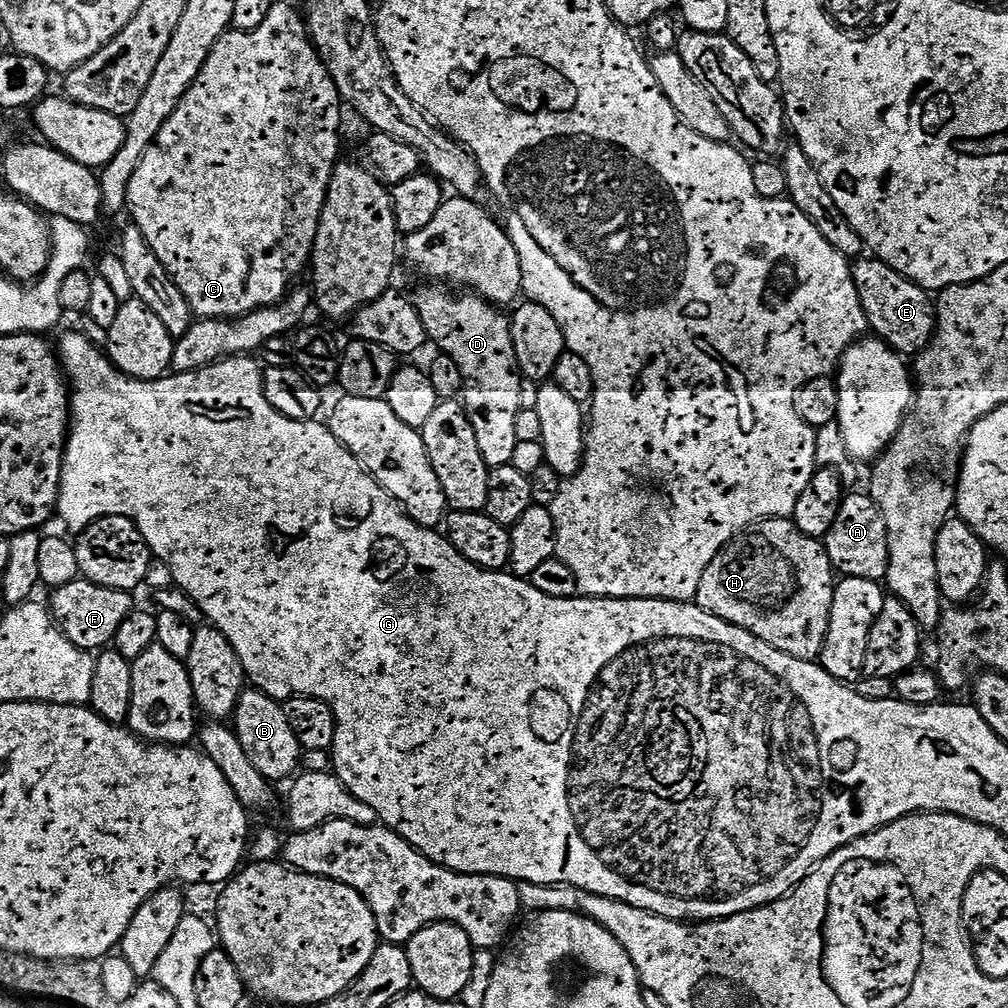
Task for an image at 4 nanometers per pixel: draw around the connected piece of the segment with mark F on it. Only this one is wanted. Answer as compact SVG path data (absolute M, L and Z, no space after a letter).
M77 578L68 585L55 589L51 595L52 619L62 630L62 634L66 634L66 638L70 638L74 646L91 653L109 647L115 641L118 626L122 626L122 622L126 622L126 618L134 610L133 593L110 590L83 578Z

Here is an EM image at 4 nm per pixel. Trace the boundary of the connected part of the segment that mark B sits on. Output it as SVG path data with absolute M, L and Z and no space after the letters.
M246 690L236 703L235 720L236 737L240 740L242 750L246 750L246 758L250 758L250 766L254 766L258 774L270 782L287 781L301 767L302 749L298 738L294 738L294 730L290 730L290 721L286 719L281 701L259 690Z

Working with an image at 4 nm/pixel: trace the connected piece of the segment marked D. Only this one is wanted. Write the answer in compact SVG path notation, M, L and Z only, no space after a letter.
M428 286L432 288L420 288L414 296L414 306L422 318L422 326L428 331L429 341L437 344L443 355L454 358L458 362L458 370L464 375L464 391L462 403L468 410L468 417L474 426L474 434L478 434L478 450L482 450L482 458L488 464L489 469L511 464L514 458L514 446L516 435L514 434L514 422L518 422L518 414L522 407L520 401L520 384L522 377L519 368L516 367L516 355L514 354L514 342L512 341L512 326L507 315L503 316L497 305L487 301L483 296L475 294L460 294L455 300L449 289L444 286Z

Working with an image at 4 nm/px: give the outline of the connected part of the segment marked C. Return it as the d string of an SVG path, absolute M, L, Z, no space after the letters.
M273 3L270 14L266 14L266 22L262 22L258 30L229 30L210 50L201 72L189 85L179 106L170 114L156 140L138 162L137 169L130 178L126 205L127 211L132 211L131 223L140 228L150 249L158 256L159 262L162 262L169 278L177 284L178 290L185 295L186 302L197 317L205 320L235 320L237 316L277 304L289 291L288 283L291 282L292 275L303 266L305 269L316 241L328 183L341 159L340 108L342 109L340 91L334 86L326 66L320 61L320 55L312 45L312 39L308 37L308 26L301 9L299 12L292 4Z

